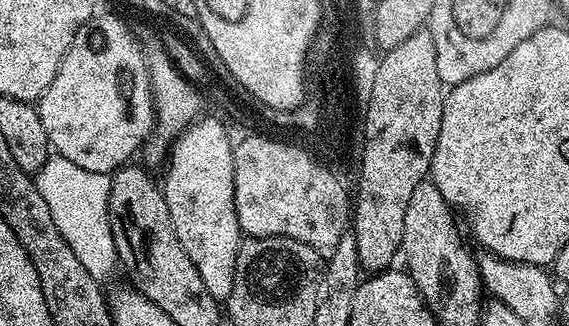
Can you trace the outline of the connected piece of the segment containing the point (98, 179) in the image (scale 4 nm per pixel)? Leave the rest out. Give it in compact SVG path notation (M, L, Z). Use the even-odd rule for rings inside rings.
M48 155L45 166L34 173L33 179L37 190L41 190L41 198L49 205L49 215L53 217L53 226L61 230L61 238L69 242L73 254L93 274L93 278L100 282L106 282L117 272L117 261L119 255L113 242L111 223L107 213L107 199L111 189L111 176L105 172L94 172L93 170L81 170L69 158Z

